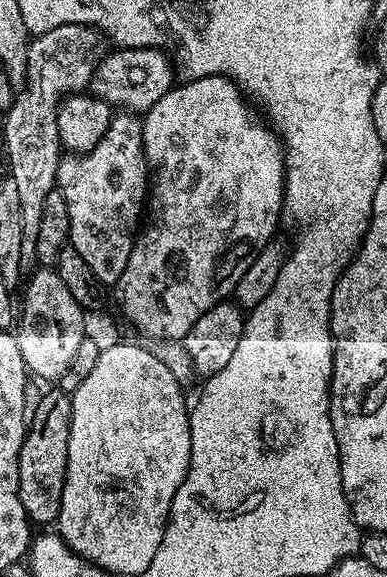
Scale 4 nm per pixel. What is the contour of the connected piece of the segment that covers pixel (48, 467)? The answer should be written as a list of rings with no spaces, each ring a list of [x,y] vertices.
[[[57,388],[50,389],[35,406],[33,403],[18,461],[20,504],[24,504],[24,512],[31,523],[35,527],[42,526],[38,528],[49,527],[46,526],[49,522],[51,525],[58,521],[68,464],[68,432],[72,416],[70,395]]]

